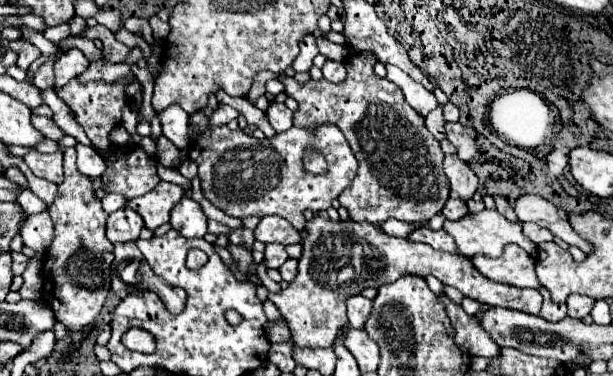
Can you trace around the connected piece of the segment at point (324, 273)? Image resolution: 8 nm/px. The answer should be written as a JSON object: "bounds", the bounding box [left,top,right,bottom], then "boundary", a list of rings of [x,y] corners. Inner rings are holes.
{"bounds":[268,216,542,348],"boundary":[[[316,216],[306,222],[306,230],[308,238],[302,242],[304,250],[298,260],[300,268],[296,280],[286,290],[268,294],[268,299],[276,304],[276,308],[288,322],[292,340],[298,346],[330,348],[338,330],[348,324],[346,298],[360,294],[360,290],[364,288],[380,288],[382,284],[392,284],[406,272],[416,276],[432,274],[440,282],[458,288],[464,296],[488,306],[522,310],[534,316],[540,314],[542,296],[538,290],[492,282],[484,278],[466,256],[444,254],[420,242],[388,236],[370,222],[332,222]]]}

